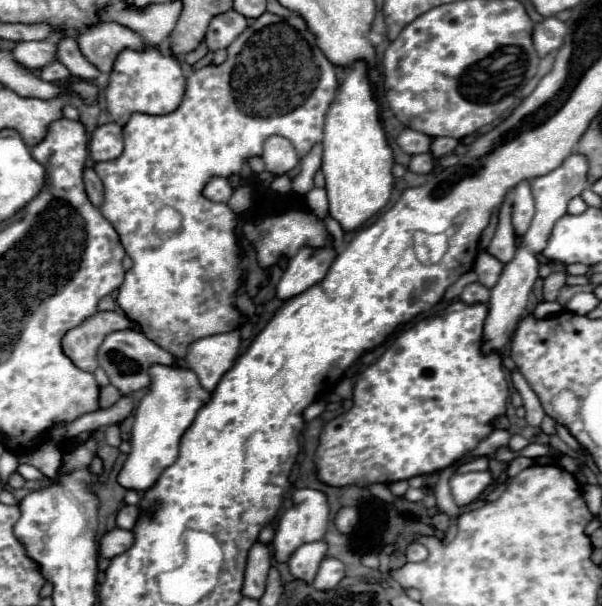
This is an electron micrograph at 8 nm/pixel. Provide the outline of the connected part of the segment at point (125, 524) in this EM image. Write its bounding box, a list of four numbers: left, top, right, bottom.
[116,506,140,530]

